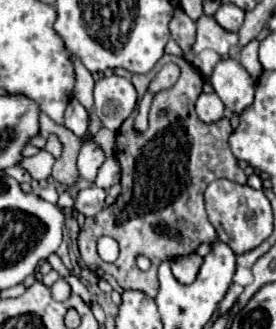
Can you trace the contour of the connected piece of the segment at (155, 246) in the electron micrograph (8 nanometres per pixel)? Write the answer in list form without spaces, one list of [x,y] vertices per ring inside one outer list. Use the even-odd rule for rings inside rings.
[[[164,55],[154,67],[152,71],[144,73],[144,75],[132,75],[132,83],[138,91],[138,97],[142,97],[142,93],[146,91],[148,83],[152,81],[152,77],[162,69],[162,65],[166,63],[176,63],[180,67],[180,79],[176,81],[174,87],[160,91],[150,107],[150,127],[144,133],[138,133],[134,129],[134,119],[126,119],[124,125],[118,129],[116,133],[116,159],[122,167],[122,193],[120,197],[114,201],[114,205],[104,207],[98,215],[94,217],[86,217],[84,223],[84,231],[80,231],[78,235],[78,249],[82,259],[86,261],[86,265],[90,269],[104,269],[106,273],[114,275],[114,279],[118,281],[118,285],[122,289],[140,289],[144,291],[148,297],[156,297],[158,293],[158,265],[162,261],[170,261],[174,257],[180,255],[188,255],[194,253],[196,247],[200,243],[212,243],[216,241],[216,231],[208,219],[208,215],[204,213],[204,189],[208,187],[210,181],[226,177],[230,181],[236,183],[246,183],[248,177],[246,173],[240,169],[238,159],[234,157],[230,145],[228,145],[228,137],[232,133],[230,127],[230,119],[224,117],[218,123],[212,125],[204,125],[194,111],[194,103],[198,99],[198,95],[202,93],[202,85],[204,85],[204,77],[192,67],[192,63],[188,63],[184,57],[174,57],[174,55]],[[160,111],[168,111],[166,117],[158,117]],[[108,235],[114,237],[120,245],[120,257],[114,263],[104,263],[98,253],[96,253],[96,239]],[[144,255],[150,259],[150,269],[148,271],[140,271],[136,265],[136,257]]]

